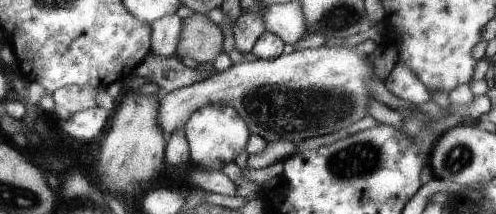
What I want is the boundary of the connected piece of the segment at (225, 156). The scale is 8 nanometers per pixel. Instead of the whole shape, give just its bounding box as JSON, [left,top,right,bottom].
[183,103,251,170]

